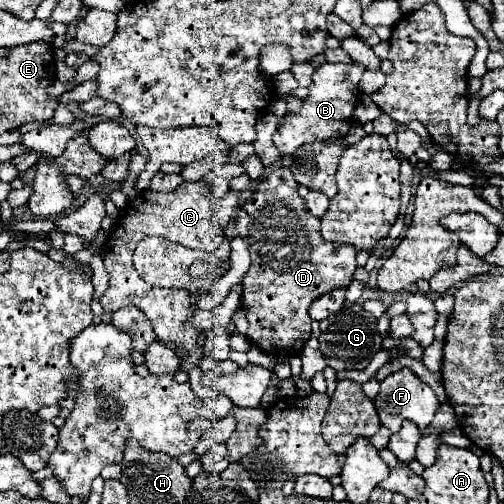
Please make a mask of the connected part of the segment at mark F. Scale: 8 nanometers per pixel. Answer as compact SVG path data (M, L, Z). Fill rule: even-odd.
M402 369L398 373L388 375L380 383L380 393L374 399L374 405L378 409L378 415L380 415L382 425L388 427L392 433L396 433L400 429L400 417L414 421L420 431L426 429L432 423L432 417L434 417L436 409L440 407L440 401L436 397L436 393L428 385L424 385L410 369Z

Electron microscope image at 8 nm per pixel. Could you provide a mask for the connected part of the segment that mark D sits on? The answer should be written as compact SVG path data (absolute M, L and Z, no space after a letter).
M288 167L274 169L254 185L250 199L246 199L236 213L238 235L248 245L252 257L250 269L242 279L244 285L242 309L248 319L246 339L260 351L270 353L274 357L292 357L304 349L308 337L312 335L310 331L312 319L308 315L310 301L314 301L314 297L320 297L330 289L348 287L356 271L356 249L352 245L334 245L334 243L322 243L318 247L310 247L308 243L304 245L304 233L318 233L320 219L304 211L302 197L298 195L296 189L298 183L294 181Z

